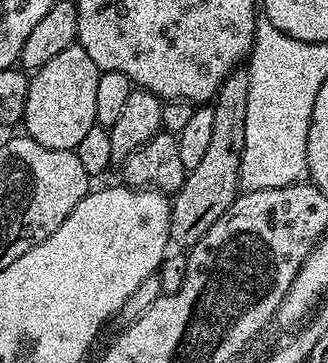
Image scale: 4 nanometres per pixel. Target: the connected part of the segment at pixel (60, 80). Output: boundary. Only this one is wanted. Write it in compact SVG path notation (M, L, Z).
M76 42L70 44L68 50L60 50L56 58L44 62L44 66L30 76L25 112L21 118L21 123L26 124L25 135L40 142L40 146L48 146L48 150L77 149L84 134L96 127L96 82L99 71L96 62L88 58L88 50Z

